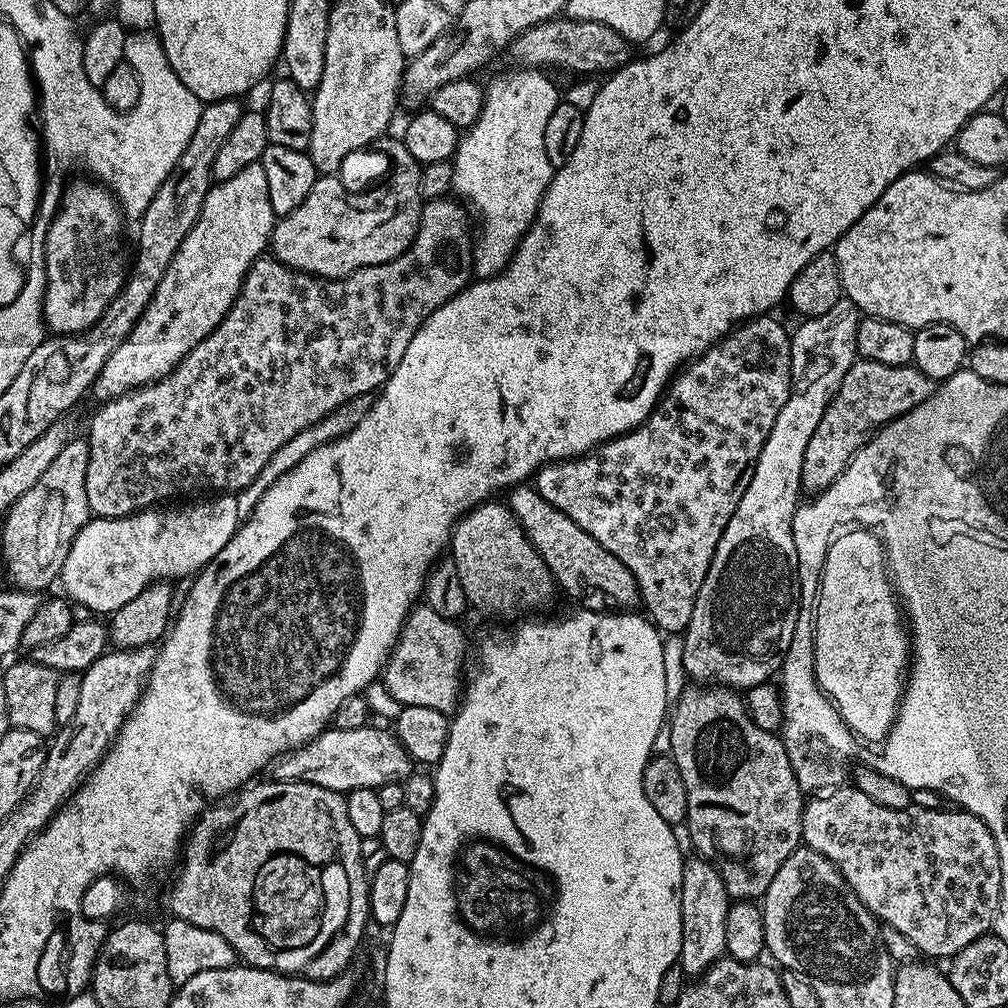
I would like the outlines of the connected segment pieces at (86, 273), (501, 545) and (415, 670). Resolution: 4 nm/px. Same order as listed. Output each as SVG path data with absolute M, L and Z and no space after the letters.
M83 178L67 185L60 206L45 234L44 322L47 331L61 336L87 332L114 302L124 284L130 260L124 257L124 223L120 203L95 178Z
M485 502L465 512L452 530L450 558L456 564L458 582L466 590L469 605L480 612L504 616L523 608L540 608L558 592L552 571L525 538L518 518L507 503L492 503L496 502Z
M427 606L413 607L408 613L404 627L400 629L400 637L396 639L392 655L388 657L382 673L386 690L400 704L430 706L430 710L445 714L455 713L462 699L464 655L468 652L468 644L460 633L460 626L455 620L447 620L442 618L442 614L434 614L434 610Z

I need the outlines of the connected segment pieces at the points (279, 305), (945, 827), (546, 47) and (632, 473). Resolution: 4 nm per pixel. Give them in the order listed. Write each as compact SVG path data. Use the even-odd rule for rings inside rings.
M441 198L438 200L427 201L421 207L420 210L420 225L416 231L416 236L413 239L410 247L405 250L400 257L394 258L393 261L386 262L382 265L370 265L365 268L358 269L354 273L350 273L349 276L345 276L343 279L320 279L319 276L308 275L305 272L297 272L292 268L288 268L286 265L281 264L271 255L265 254L259 256L257 260L250 266L250 270L246 274L244 279L244 284L240 287L240 292L236 295L236 301L232 303L232 309L222 318L222 322L218 327L216 327L210 335L208 335L205 340L198 342L194 346L194 350L190 350L190 354L186 354L186 358L182 358L182 362L176 364L176 369L173 370L168 376L163 376L162 379L154 381L152 384L146 384L142 388L135 388L132 392L127 392L121 396L113 396L111 400L105 401L99 405L100 409L92 416L92 425L88 428L88 433L86 433L86 439L88 442L88 465L86 466L86 482L92 488L100 488L100 484L108 484L108 488L116 488L116 484L120 484L120 480L126 480L128 483L128 488L132 488L132 497L140 497L146 495L148 491L152 491L152 494L159 492L170 492L170 486L174 486L176 482L170 480L170 478L186 478L186 482L194 482L198 486L203 486L204 489L208 489L212 492L225 492L228 494L240 494L243 488L248 488L252 483L259 481L264 475L264 467L266 462L269 462L270 456L274 454L276 450L283 443L289 442L290 438L294 438L299 431L306 430L307 427L314 426L316 422L320 419L326 418L330 415L336 408L342 406L343 403L350 402L351 399L358 398L359 395L366 395L368 393L375 393L377 390L384 387L384 383L388 381L392 376L392 372L398 366L398 362L402 362L402 354L406 354L406 346L410 346L410 338L414 338L414 334L418 334L418 330L422 326L422 322L426 322L426 318L430 318L430 314L434 314L434 310L438 310L438 306L445 304L450 298L454 298L454 294L458 294L463 290L463 288L468 287L470 283L470 273L472 272L472 245L474 243L474 232L468 229L468 216L469 213L466 211L465 205L463 203L457 202L452 198ZM194 380L204 380L200 382L200 392L196 390L194 392Z
M841 786L831 789L827 794L817 795L805 803L804 813L802 814L803 843L818 854L825 856L840 871L842 878L846 878L846 882L858 894L861 902L875 914L877 920L892 927L894 930L898 930L898 933L905 935L917 947L918 952L925 957L954 957L958 954L958 950L970 946L970 942L974 942L974 938L982 938L989 935L992 932L992 923L1000 905L1000 891L1002 890L1002 870L998 862L998 846L994 842L992 831L979 818L971 816L971 814L963 810L939 812L936 808L887 808L886 805L879 804L876 800L871 800L862 789L848 787Z
M557 18L547 20L533 28L527 28L525 32L510 45L510 53L516 59L515 63L537 70L552 70L548 68L565 68L568 72L581 72L584 76L592 76L595 72L611 74L617 72L623 64L633 59L633 45L618 30L610 30L602 22L590 22L589 20L574 20L571 18Z
M772 314L754 316L752 319L744 321L743 324L737 324L736 327L733 328L728 335L721 338L717 344L713 344L712 347L706 349L701 356L697 356L696 359L691 361L687 366L681 367L676 375L672 377L668 387L665 388L664 394L660 397L659 402L657 402L655 410L651 412L634 431L628 432L624 436L615 436L614 439L608 440L604 444L598 444L592 451L586 452L582 456L577 456L570 460L561 460L559 462L545 464L539 472L535 473L534 487L536 492L542 494L542 498L546 498L546 502L550 502L550 506L562 510L562 514L566 514L566 518L570 518L570 522L578 522L578 526L582 526L582 530L586 530L586 534L590 534L590 538L594 538L594 542L600 543L601 546L606 546L606 550L610 550L610 554L614 554L614 558L618 558L618 562L622 562L622 566L626 566L626 570L630 570L630 574L634 574L634 578L638 582L643 611L646 613L648 619L660 629L661 633L680 634L687 629L688 623L690 622L690 614L694 614L694 602L698 598L698 590L702 590L702 582L710 570L710 562L714 558L714 550L718 550L718 538L722 538L722 530L726 530L726 522L730 522L730 518L734 514L734 506L738 506L738 502L742 498L742 494L750 482L752 470L756 466L756 460L762 454L762 446L766 446L766 438L770 434L770 430L778 418L778 410L782 410L782 406L786 406L786 398L790 398L790 394L792 393L792 342L790 339L790 332L789 329L784 329L774 317L775 315Z

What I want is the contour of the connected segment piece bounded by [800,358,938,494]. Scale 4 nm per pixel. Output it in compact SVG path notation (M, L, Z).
M853 360L850 370L846 370L846 378L842 378L842 386L838 386L834 398L826 406L826 414L818 421L806 446L806 454L802 454L801 489L811 494L825 492L846 470L863 444L891 420L897 420L929 400L937 387L937 381L912 364L882 366L882 362Z

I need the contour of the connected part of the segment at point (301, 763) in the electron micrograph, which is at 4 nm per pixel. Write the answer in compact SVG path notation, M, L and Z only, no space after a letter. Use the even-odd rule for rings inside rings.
M332 726L315 736L309 744L285 752L271 765L273 781L298 781L313 783L347 794L359 788L378 789L387 784L398 784L407 780L414 771L414 761L400 740L384 728L365 726L344 730Z

